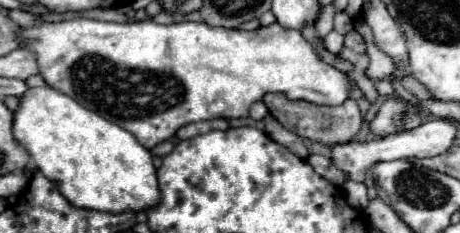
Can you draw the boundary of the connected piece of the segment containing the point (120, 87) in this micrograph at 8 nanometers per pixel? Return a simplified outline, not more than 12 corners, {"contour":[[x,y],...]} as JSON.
{"contour":[[73,19],[23,29],[47,85],[145,149],[331,107],[349,77],[279,23]]}

